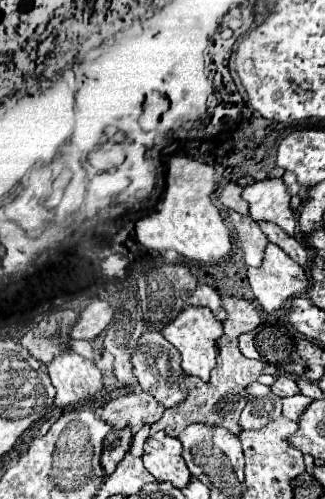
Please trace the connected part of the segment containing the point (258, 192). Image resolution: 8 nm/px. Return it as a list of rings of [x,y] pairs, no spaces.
[[[267,178],[245,186],[243,198],[249,202],[249,214],[255,222],[273,222],[289,236],[295,236],[297,220],[289,206],[289,192],[281,178]]]

